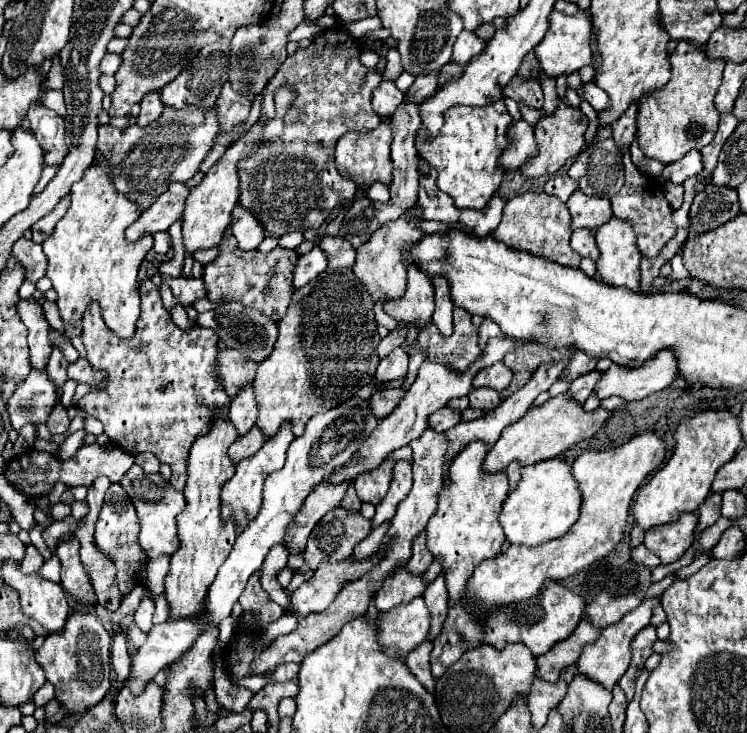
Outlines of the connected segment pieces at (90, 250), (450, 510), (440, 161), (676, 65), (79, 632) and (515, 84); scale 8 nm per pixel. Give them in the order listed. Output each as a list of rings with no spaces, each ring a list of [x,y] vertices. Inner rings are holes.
[[[107,160],[87,168],[83,178],[71,188],[69,196],[71,206],[67,214],[41,244],[47,254],[47,278],[51,278],[59,296],[57,308],[65,322],[65,330],[71,338],[81,334],[81,316],[87,304],[95,300],[101,306],[105,324],[119,338],[131,338],[139,318],[137,272],[143,258],[153,248],[153,236],[143,234],[139,242],[125,240],[125,228],[139,218],[141,210],[135,202],[115,190],[111,182],[111,164],[107,164]]]
[[[469,442],[469,446],[459,452],[447,468],[449,482],[439,492],[437,512],[431,516],[427,524],[427,548],[435,558],[443,560],[443,570],[447,572],[447,590],[449,590],[449,606],[459,602],[465,592],[465,584],[473,572],[473,568],[491,556],[501,552],[505,542],[503,528],[497,520],[503,500],[509,492],[507,474],[487,474],[483,470],[485,454],[489,454],[491,446],[485,442]]]
[[[503,100],[495,102],[493,106],[481,106],[481,108],[479,106],[453,106],[443,116],[445,116],[445,124],[443,124],[443,128],[439,130],[439,134],[435,138],[427,138],[423,134],[423,130],[417,132],[415,146],[417,146],[419,158],[429,162],[433,168],[437,168],[437,172],[439,172],[437,186],[455,200],[455,206],[459,206],[459,208],[477,208],[479,210],[489,202],[491,194],[497,192],[497,188],[499,188],[499,184],[505,176],[505,170],[499,164],[499,158],[501,158],[503,150],[509,146],[507,126],[513,124],[513,118],[509,116]]]
[[[679,42],[671,52],[671,80],[663,90],[655,90],[655,94],[647,94],[643,102],[639,102],[637,114],[637,142],[645,156],[659,160],[661,164],[671,164],[681,160],[689,150],[703,150],[711,144],[719,110],[715,106],[715,94],[721,84],[721,74],[725,62],[719,58],[707,58],[705,50],[689,42]]]
[[[79,610],[79,612],[71,612],[63,630],[49,634],[45,644],[35,652],[35,660],[43,666],[47,680],[55,686],[55,698],[71,714],[81,712],[89,706],[95,706],[109,692],[109,688],[111,688],[111,642],[113,642],[113,636],[105,630],[105,626],[97,618],[97,614],[95,612],[87,614],[87,610],[85,612]]]
[[[515,76],[505,88],[503,88],[503,96],[509,96],[513,100],[523,100],[525,104],[529,104],[531,108],[543,108],[543,90],[541,90],[541,82],[539,80],[527,80],[523,76]]]

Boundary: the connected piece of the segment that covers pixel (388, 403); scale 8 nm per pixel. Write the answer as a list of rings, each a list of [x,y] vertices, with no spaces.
[[[385,388],[385,390],[377,392],[377,394],[373,394],[373,396],[371,396],[373,414],[375,414],[377,418],[389,416],[389,414],[399,406],[399,402],[403,400],[403,394],[405,394],[405,392],[407,392],[405,388]]]

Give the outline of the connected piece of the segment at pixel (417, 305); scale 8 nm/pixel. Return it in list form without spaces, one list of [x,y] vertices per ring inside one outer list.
[[[409,266],[405,294],[399,300],[387,300],[385,312],[393,316],[397,322],[411,322],[421,328],[431,320],[435,302],[433,296],[435,288],[431,278],[419,266]]]

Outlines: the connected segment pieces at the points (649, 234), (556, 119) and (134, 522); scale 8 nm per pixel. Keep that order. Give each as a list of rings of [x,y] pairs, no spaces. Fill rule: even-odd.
[[[629,150],[623,152],[623,164],[625,164],[625,186],[611,198],[611,208],[617,218],[625,218],[633,224],[633,230],[637,234],[637,244],[639,250],[643,252],[645,258],[657,258],[663,246],[675,236],[677,226],[673,224],[673,210],[669,202],[663,198],[663,190],[653,184],[647,176],[643,176],[631,162]]]
[[[559,100],[557,110],[553,114],[543,114],[539,122],[535,124],[535,138],[537,138],[537,156],[531,158],[529,166],[523,166],[523,174],[529,178],[537,178],[541,174],[553,174],[557,172],[567,158],[573,158],[579,154],[579,150],[585,144],[585,130],[587,130],[587,118],[579,108],[569,106],[565,100]]]
[[[111,484],[111,488],[105,494],[105,502],[99,512],[99,520],[95,524],[95,546],[101,554],[111,558],[111,562],[117,568],[117,586],[121,596],[125,598],[129,594],[129,586],[141,586],[143,582],[139,580],[139,572],[147,566],[149,558],[139,550],[139,518],[135,514],[135,506],[131,498],[125,494],[121,484]]]

